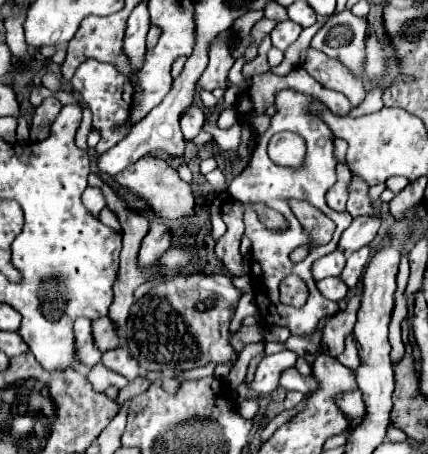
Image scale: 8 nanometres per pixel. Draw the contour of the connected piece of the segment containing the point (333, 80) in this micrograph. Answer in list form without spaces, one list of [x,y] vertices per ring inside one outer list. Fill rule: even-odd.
[[[308,47],[302,51],[300,65],[324,87],[344,93],[352,103],[352,107],[358,107],[364,101],[366,97],[364,81],[356,79],[356,75],[352,75],[340,61],[330,59],[320,51]]]

